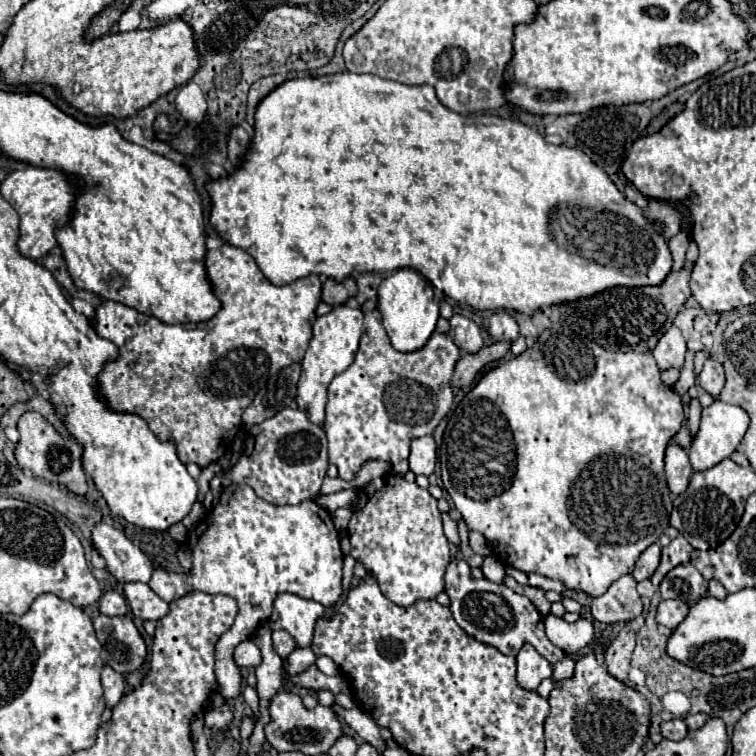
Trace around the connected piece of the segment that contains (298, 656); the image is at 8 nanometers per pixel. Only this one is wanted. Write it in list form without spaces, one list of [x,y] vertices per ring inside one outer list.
[[[296,648],[286,659],[286,667],[288,669],[286,671],[288,674],[292,674],[292,676],[294,674],[300,674],[308,666],[312,666],[314,660],[316,660],[316,656],[314,656],[314,652],[310,648]]]

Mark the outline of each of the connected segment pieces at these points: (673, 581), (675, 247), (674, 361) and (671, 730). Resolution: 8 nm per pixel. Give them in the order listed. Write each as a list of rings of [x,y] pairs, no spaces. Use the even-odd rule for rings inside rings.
[[[690,562],[672,568],[660,584],[662,598],[676,598],[686,602],[688,606],[692,606],[696,600],[706,596],[706,592],[708,592],[708,582]]]
[[[678,232],[676,236],[672,236],[670,240],[668,240],[668,248],[670,248],[670,254],[672,254],[672,260],[674,260],[674,266],[672,266],[672,270],[680,270],[680,268],[684,268],[684,254],[686,254],[686,248],[688,248],[688,242],[690,242],[690,238],[688,238],[688,232]]]
[[[672,326],[656,344],[652,350],[658,368],[668,370],[668,368],[682,368],[684,364],[684,354],[686,354],[686,340],[682,338],[680,330]]]
[[[672,718],[668,722],[662,722],[660,730],[662,730],[662,736],[668,740],[682,740],[688,734],[684,718]]]

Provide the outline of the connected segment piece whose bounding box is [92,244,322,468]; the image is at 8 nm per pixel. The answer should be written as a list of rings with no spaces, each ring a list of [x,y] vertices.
[[[224,244],[218,250],[208,250],[204,266],[212,290],[222,304],[222,308],[206,322],[172,326],[112,300],[104,300],[92,318],[96,334],[118,346],[118,356],[104,362],[96,378],[100,400],[104,400],[110,410],[144,418],[160,442],[174,442],[182,464],[194,462],[200,468],[216,462],[232,446],[242,424],[242,412],[254,400],[256,392],[266,386],[268,378],[284,366],[302,362],[308,342],[312,340],[312,324],[322,292],[322,280],[316,274],[292,284],[272,286],[252,256],[230,244]]]

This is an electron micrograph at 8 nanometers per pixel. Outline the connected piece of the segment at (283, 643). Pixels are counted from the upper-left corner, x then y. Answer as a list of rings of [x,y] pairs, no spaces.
[[[274,630],[272,632],[272,646],[280,658],[286,658],[296,648],[296,640],[286,630]]]

